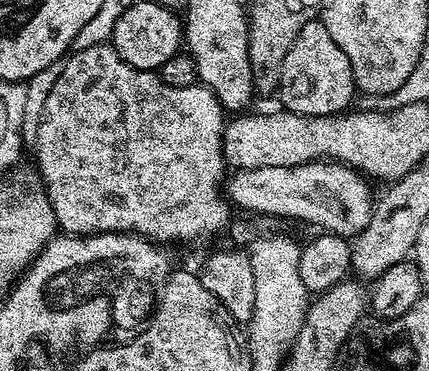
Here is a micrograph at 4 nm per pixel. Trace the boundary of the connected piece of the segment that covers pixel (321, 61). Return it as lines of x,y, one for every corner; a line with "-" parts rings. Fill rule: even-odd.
320,20
306,23
302,31
298,31
298,39
294,39
294,47
286,51
286,59
282,59
282,75
278,98
289,113
306,115
307,117
331,117
333,113
343,113
349,108
352,93
356,84
350,71
350,59
334,43
330,31

